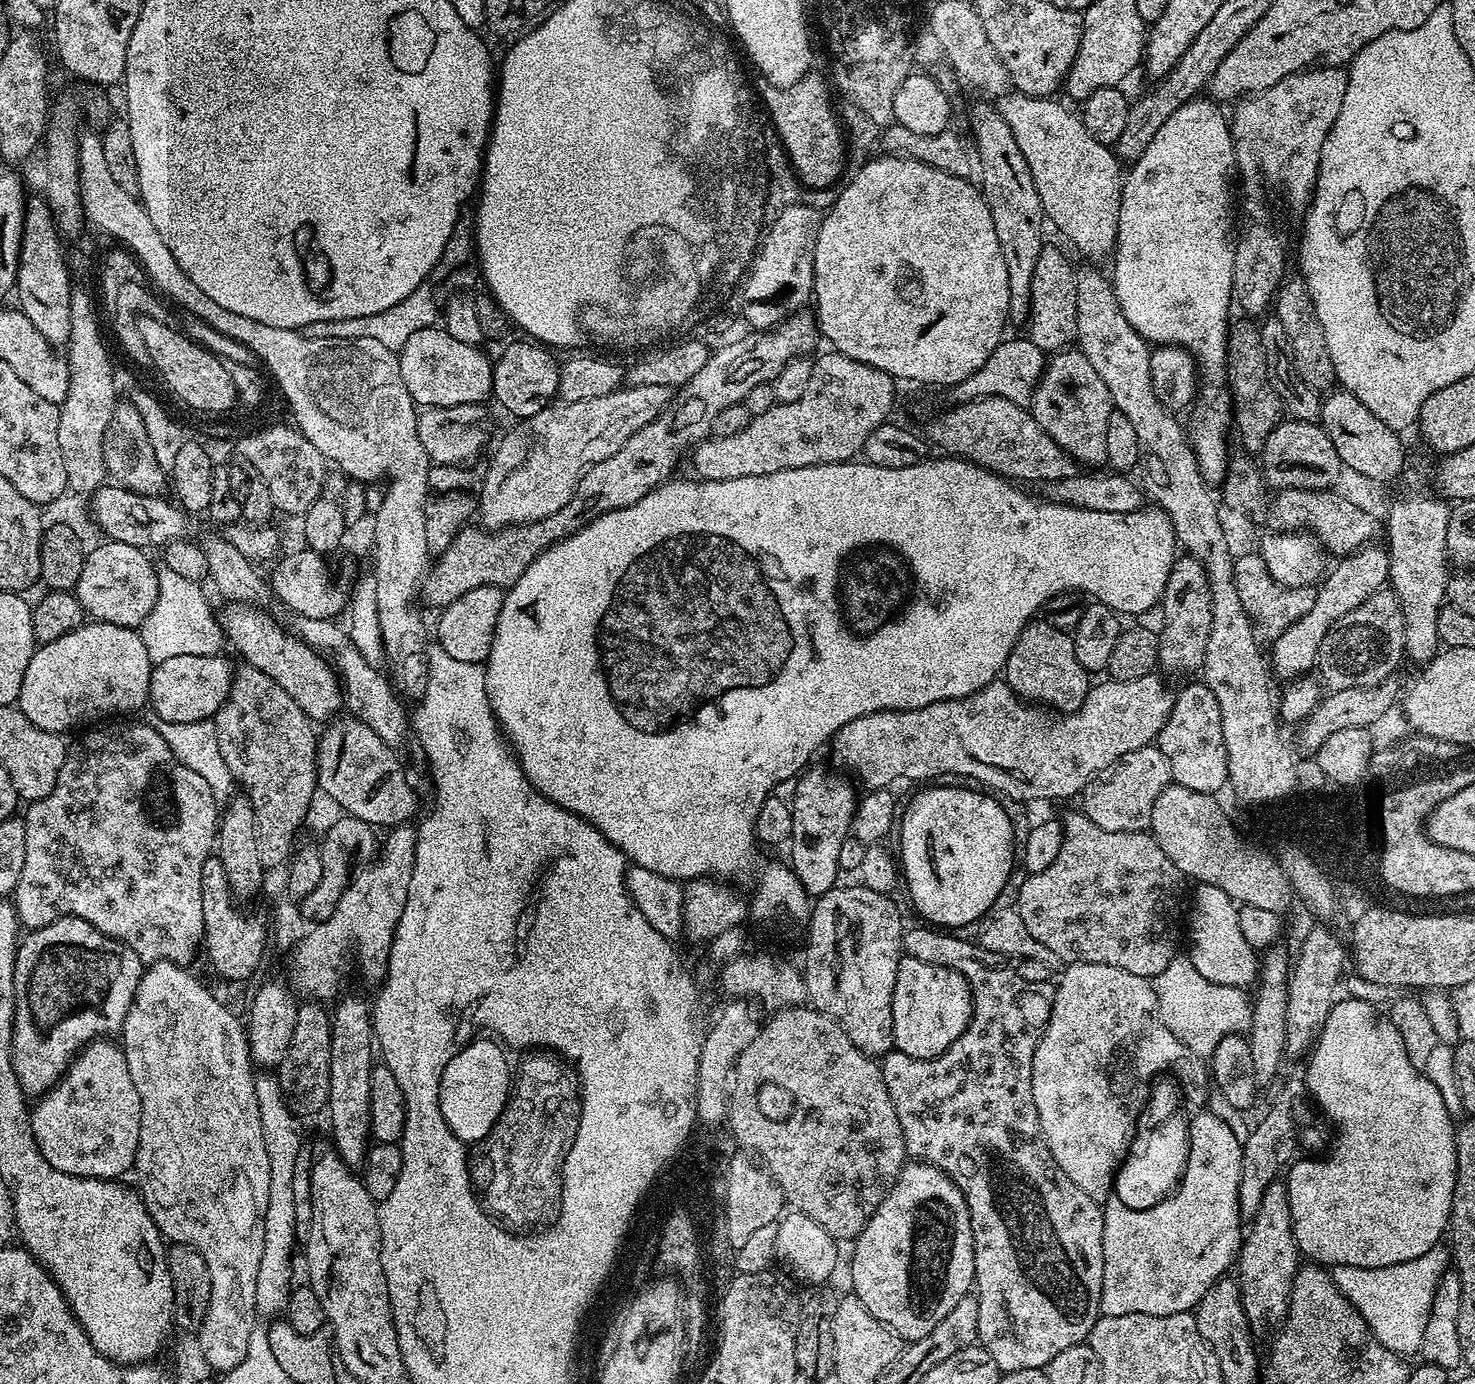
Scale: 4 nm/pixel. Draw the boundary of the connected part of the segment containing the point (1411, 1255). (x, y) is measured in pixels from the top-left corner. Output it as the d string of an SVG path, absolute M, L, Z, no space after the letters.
M1337 999L1319 1035L1315 1039L1308 1060L1308 1076L1306 1075L1306 1088L1312 1091L1314 1099L1320 1103L1320 1108L1332 1121L1328 1128L1332 1131L1332 1137L1325 1148L1316 1148L1312 1156L1305 1160L1297 1159L1287 1169L1286 1183L1288 1186L1288 1201L1290 1202L1290 1214L1292 1215L1292 1229L1296 1246L1309 1261L1319 1262L1324 1266L1345 1264L1346 1266L1362 1266L1363 1268L1381 1268L1398 1262L1406 1262L1426 1254L1431 1248L1441 1243L1440 1235L1445 1235L1452 1215L1452 1195L1456 1185L1456 1129L1452 1124L1453 1113L1448 1111L1443 1094L1438 1086L1425 1075L1421 1069L1411 1064L1407 1056L1403 1036L1395 1028L1387 1015L1379 1016L1372 1004L1364 1000Z

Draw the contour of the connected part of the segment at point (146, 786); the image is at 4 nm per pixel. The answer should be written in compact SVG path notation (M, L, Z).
M108 722L105 728L96 728L93 732L88 732L75 745L74 743L68 749L68 757L64 759L62 770L56 779L54 790L50 790L50 794L46 794L46 798L41 800L33 800L27 805L28 813L23 813L22 819L26 826L26 863L22 865L22 878L18 878L18 886L14 893L14 907L16 910L16 918L20 921L25 929L41 928L50 922L54 922L60 916L77 916L86 922L90 922L90 926L94 926L102 934L106 934L111 940L116 940L124 947L134 950L134 954L138 954L138 958L143 960L145 965L157 964L165 960L171 964L181 966L191 965L191 960L195 958L196 951L201 951L202 941L204 939L204 919L202 918L202 866L208 861L208 857L214 848L214 841L218 836L218 805L216 799L212 796L210 786L206 786L206 781L198 774L194 774L194 770L190 770L190 766L186 766L181 762L170 746L166 746L166 742L162 738L162 734L156 726L151 724L116 724L120 722Z

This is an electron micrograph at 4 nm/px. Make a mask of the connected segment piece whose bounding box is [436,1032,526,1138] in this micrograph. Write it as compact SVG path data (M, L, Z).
M494 1032L476 1046L472 1046L472 1042L462 1042L458 1058L444 1072L440 1098L436 1100L438 1112L446 1114L446 1120L450 1122L452 1130L459 1132L460 1138L482 1136L498 1114L498 1108L504 1100L506 1084L518 1082L518 1060L526 1053L522 1048L506 1046L506 1040L508 1038L503 1033Z

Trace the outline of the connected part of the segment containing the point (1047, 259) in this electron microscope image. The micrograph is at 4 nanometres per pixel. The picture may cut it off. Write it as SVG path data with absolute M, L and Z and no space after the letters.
M1045 248L1038 254L1038 262L1034 262L1034 282L1030 282L1030 310L1026 321L1027 339L1034 342L1034 346L1041 348L1046 354L1055 354L1067 349L1075 341L1078 330L1078 286L1076 285L1077 269L1072 268L1070 261L1064 257L1060 248Z

